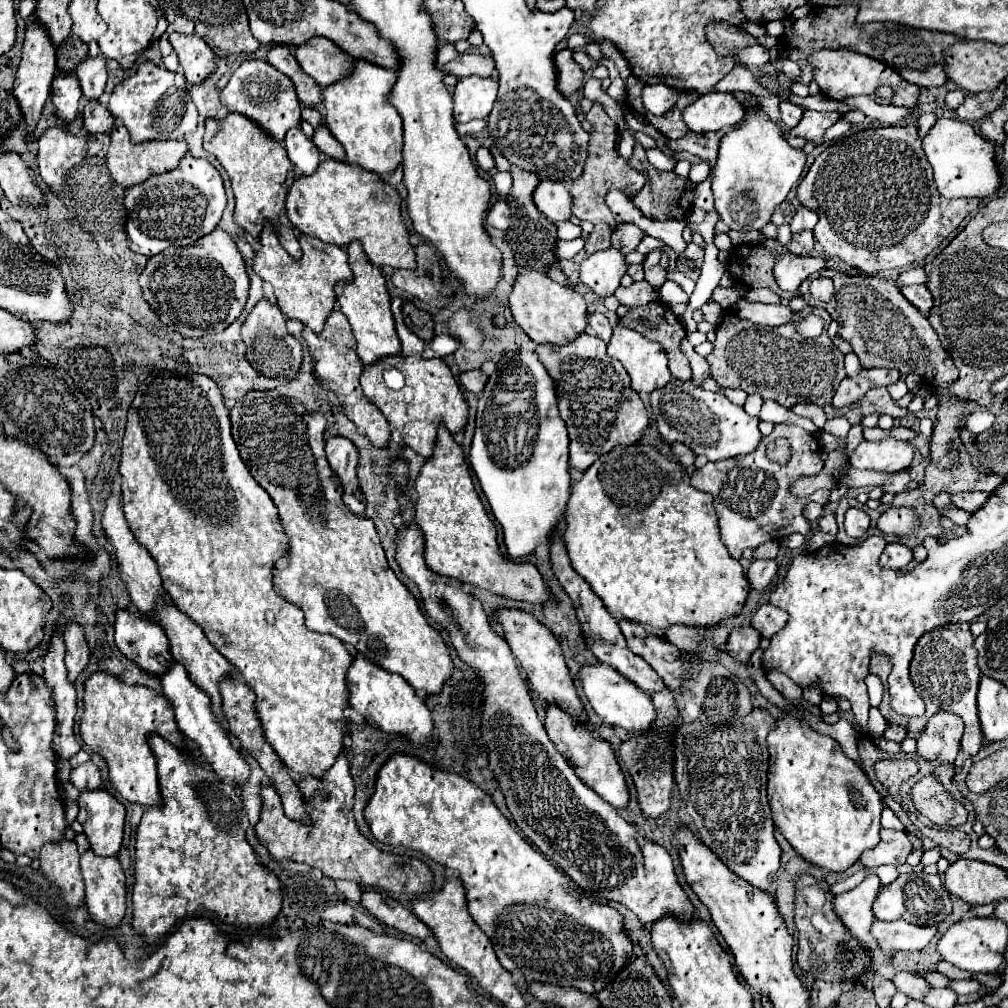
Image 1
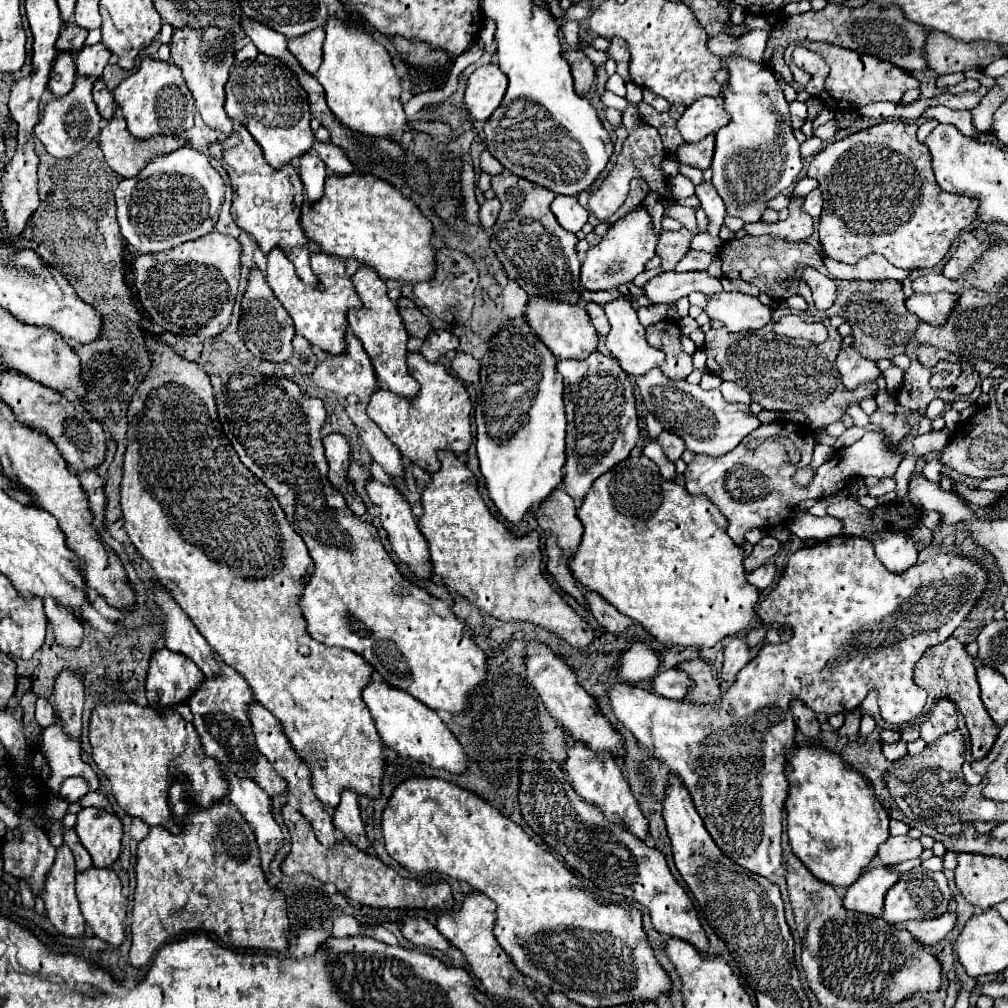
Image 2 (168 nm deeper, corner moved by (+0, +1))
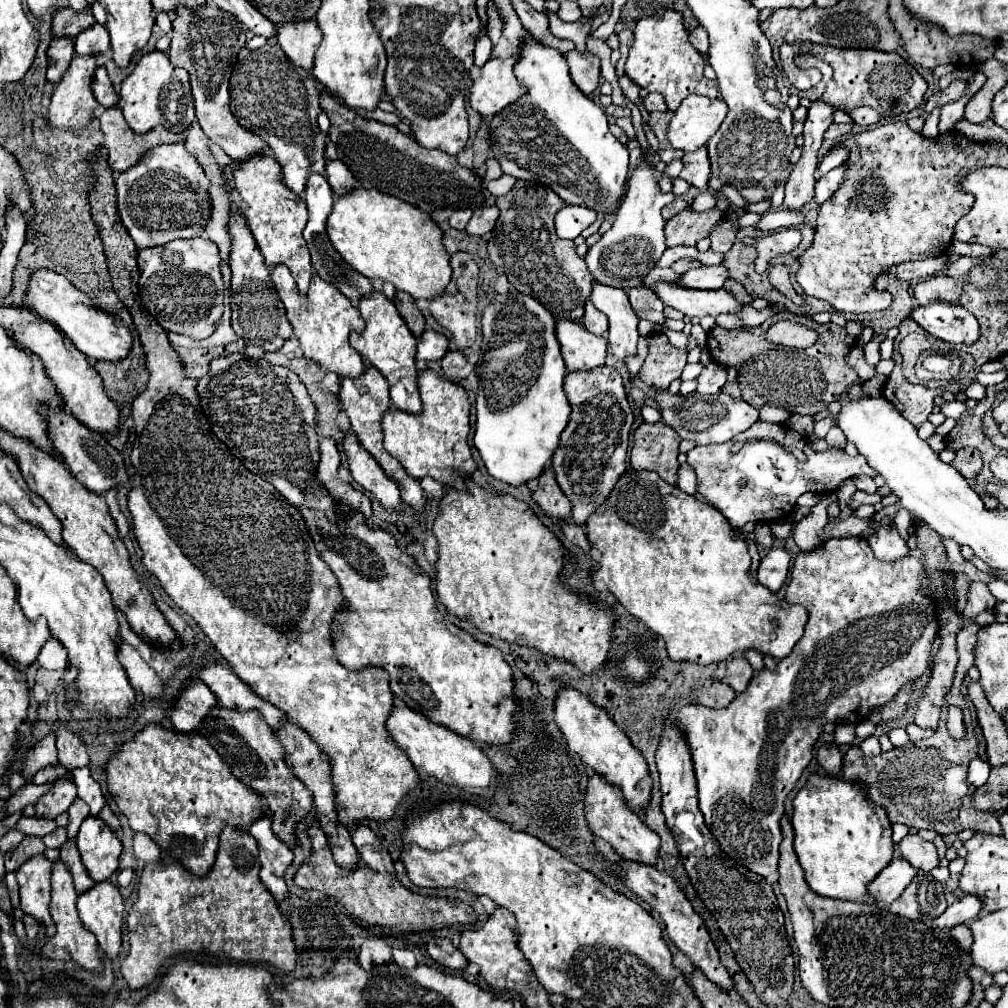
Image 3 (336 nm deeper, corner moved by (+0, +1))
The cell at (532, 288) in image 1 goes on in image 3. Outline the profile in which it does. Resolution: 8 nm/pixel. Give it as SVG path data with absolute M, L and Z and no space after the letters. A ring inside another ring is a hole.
M559 319L557 339L561 343L561 353L567 363L567 371L589 371L605 365L607 355L605 339L585 331L581 323Z

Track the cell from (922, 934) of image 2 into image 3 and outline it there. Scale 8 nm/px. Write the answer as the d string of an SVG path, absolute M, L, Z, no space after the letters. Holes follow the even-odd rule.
M965 895L963 899L957 899L953 905L949 905L945 909L945 913L935 919L935 925L953 929L955 925L971 923L977 917L977 913L981 911L981 907L983 905L981 905L981 899L977 895Z

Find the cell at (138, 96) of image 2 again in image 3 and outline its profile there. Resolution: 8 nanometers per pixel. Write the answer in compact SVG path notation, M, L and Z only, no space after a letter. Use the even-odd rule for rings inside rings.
M151 51L135 63L133 73L121 83L119 107L123 109L127 125L135 133L147 133L157 125L171 129L175 133L181 133L195 121L189 73L185 69L173 67L165 53Z

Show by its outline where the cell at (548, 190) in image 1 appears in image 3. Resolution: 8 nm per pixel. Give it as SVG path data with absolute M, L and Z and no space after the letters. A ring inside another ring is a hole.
M567 205L555 215L555 229L561 239L575 239L595 221L595 211L589 211L587 207L573 207Z

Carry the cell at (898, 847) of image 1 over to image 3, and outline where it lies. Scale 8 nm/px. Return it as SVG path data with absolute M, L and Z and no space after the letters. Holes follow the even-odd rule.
M907 835L899 843L899 851L917 869L933 871L939 865L939 855L937 855L937 849L935 849L933 841L925 841L919 835Z

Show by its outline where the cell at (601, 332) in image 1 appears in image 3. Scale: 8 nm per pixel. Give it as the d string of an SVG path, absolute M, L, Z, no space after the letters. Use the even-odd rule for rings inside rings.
M589 301L585 303L585 315L583 315L583 327L587 331L591 331L593 335L603 335L605 333L605 327L607 327L607 319L605 315L601 315Z

